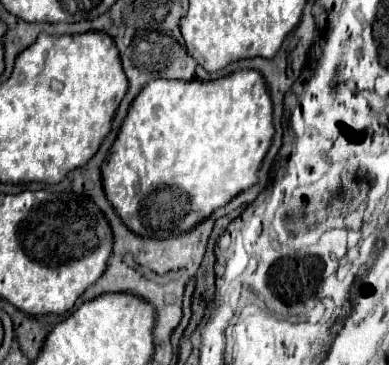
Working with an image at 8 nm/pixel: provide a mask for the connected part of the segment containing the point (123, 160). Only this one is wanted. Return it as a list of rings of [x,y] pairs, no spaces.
[[[238,70],[234,74],[228,74],[228,76],[224,76],[220,80],[212,80],[212,82],[200,82],[196,78],[188,80],[188,82],[186,80],[162,80],[162,78],[160,80],[150,80],[142,88],[140,96],[136,96],[136,100],[132,102],[132,106],[130,106],[130,110],[124,118],[124,124],[118,132],[118,138],[110,148],[108,160],[102,166],[102,188],[104,188],[104,194],[106,194],[108,202],[116,210],[116,214],[122,218],[126,228],[132,230],[134,234],[144,236],[144,238],[176,236],[176,234],[182,234],[182,232],[194,228],[204,218],[208,218],[214,210],[228,204],[236,194],[240,194],[240,192],[244,192],[244,190],[248,190],[250,186],[256,184],[256,170],[260,168],[260,164],[262,164],[262,160],[264,160],[264,156],[270,148],[272,136],[274,136],[272,100],[270,100],[270,94],[268,94],[268,88],[266,88],[266,82],[264,82],[262,74],[256,72],[256,70]]]

